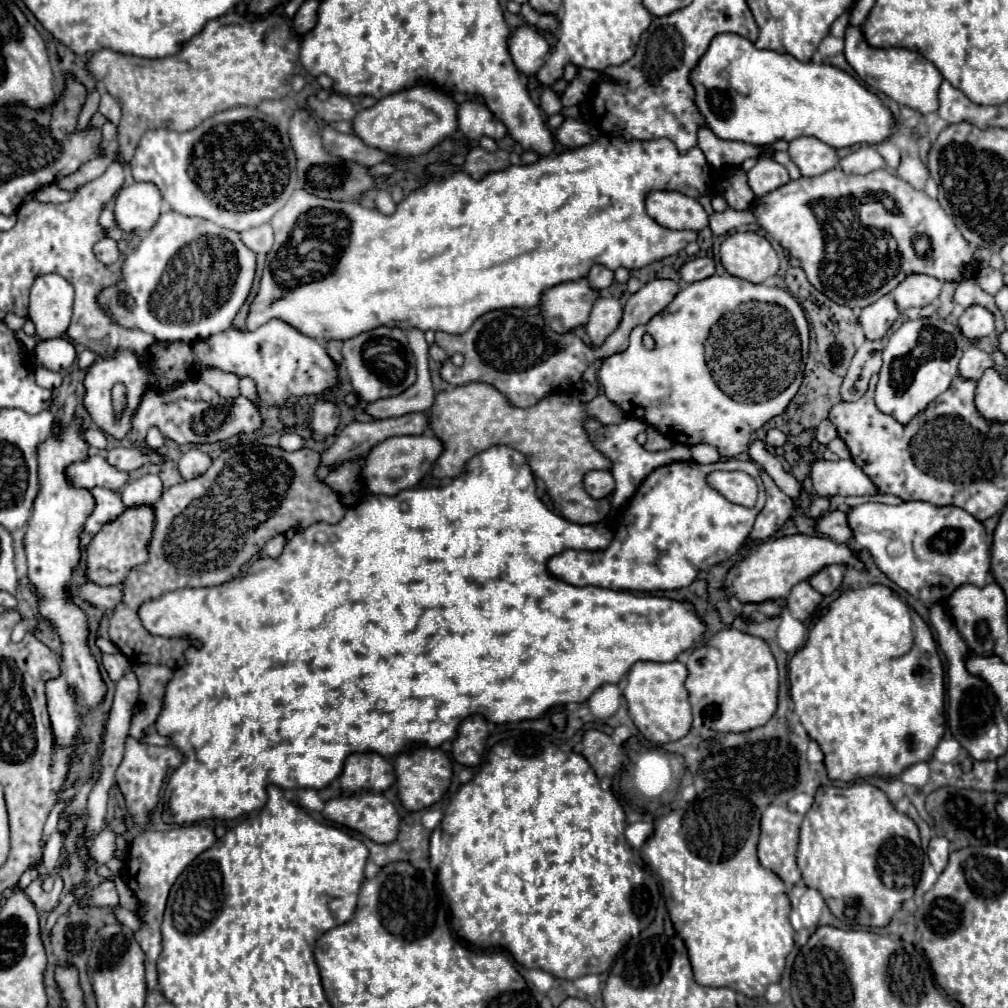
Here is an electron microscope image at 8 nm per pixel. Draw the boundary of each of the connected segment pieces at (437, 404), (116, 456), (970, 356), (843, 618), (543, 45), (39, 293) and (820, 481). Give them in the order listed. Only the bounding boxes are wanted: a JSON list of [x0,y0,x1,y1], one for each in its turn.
[[430,383,624,523],[108,445,164,471],[958,345,994,381],[788,585,946,781],[508,25,550,77],[28,273,74,339],[810,461,876,497]]

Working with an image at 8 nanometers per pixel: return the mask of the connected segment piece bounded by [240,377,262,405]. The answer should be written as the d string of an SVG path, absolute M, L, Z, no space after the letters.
M240 377L240 391L246 397L252 397L252 401L256 401L256 405L262 405L258 399L258 393L256 393L256 383L250 377Z

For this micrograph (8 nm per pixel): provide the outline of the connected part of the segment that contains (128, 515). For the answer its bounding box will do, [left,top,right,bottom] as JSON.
[88,505,154,585]

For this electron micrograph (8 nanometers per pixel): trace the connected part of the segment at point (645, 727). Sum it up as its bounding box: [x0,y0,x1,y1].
[624,661,692,745]

